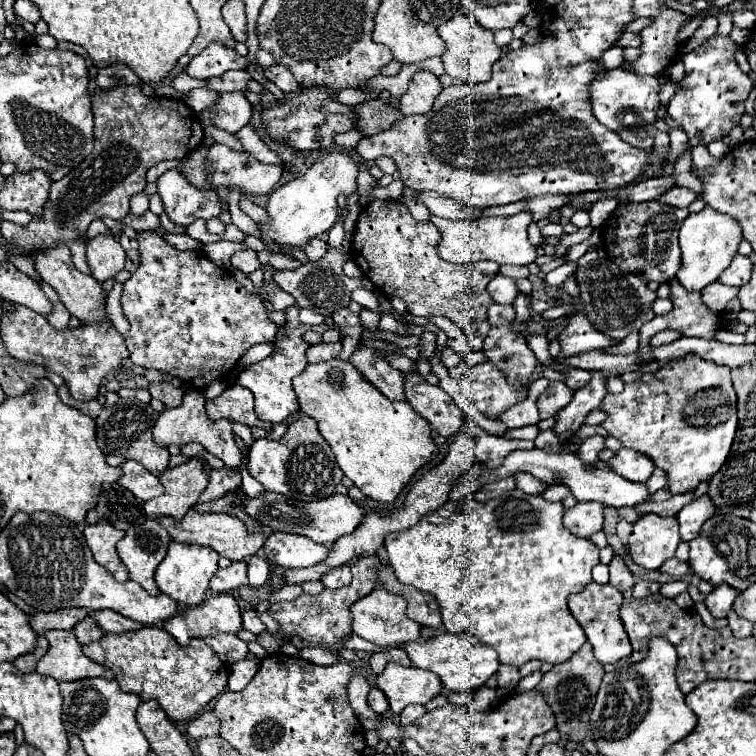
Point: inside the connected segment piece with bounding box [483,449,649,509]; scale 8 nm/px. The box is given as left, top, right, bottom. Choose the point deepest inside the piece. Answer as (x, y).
(587, 483)

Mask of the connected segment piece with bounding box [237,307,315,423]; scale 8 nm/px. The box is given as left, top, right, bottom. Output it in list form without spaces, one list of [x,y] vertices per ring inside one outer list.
[[[289,307],[287,309],[287,323],[283,329],[279,329],[279,337],[275,339],[275,351],[265,357],[263,361],[259,363],[253,363],[249,367],[245,367],[241,371],[241,375],[237,377],[237,383],[241,387],[247,387],[253,397],[255,397],[255,413],[261,421],[269,421],[269,423],[281,423],[285,421],[291,413],[299,411],[299,401],[297,401],[297,395],[293,391],[293,377],[299,375],[305,367],[307,367],[307,359],[305,359],[305,351],[307,351],[307,343],[303,341],[303,333],[311,329],[315,331],[313,327],[309,325],[303,325],[299,321],[299,307]]]

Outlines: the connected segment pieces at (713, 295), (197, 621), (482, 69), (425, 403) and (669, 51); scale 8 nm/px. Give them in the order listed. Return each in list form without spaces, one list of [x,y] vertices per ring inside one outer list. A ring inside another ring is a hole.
[[[719,281],[707,285],[703,291],[701,291],[701,297],[703,297],[703,303],[707,305],[709,311],[713,313],[721,313],[727,305],[727,301],[731,301],[733,297],[737,297],[737,287],[729,287],[729,285],[723,285]]]
[[[207,593],[205,603],[181,611],[163,623],[163,629],[171,633],[181,647],[191,639],[205,639],[221,633],[239,633],[243,629],[239,605],[229,593]]]
[[[461,13],[455,15],[451,21],[447,21],[445,25],[441,25],[437,31],[447,47],[445,55],[441,57],[447,75],[459,79],[465,85],[479,85],[491,79],[491,67],[501,57],[501,49],[493,41],[493,31],[479,27],[469,15]]]
[[[419,371],[405,373],[405,397],[439,435],[451,437],[463,427],[463,411],[455,405],[451,395],[439,385],[429,385]]]
[[[663,9],[653,25],[643,29],[641,35],[641,57],[633,61],[633,69],[641,75],[659,75],[669,67],[669,63],[679,55],[675,43],[677,31],[685,25],[687,15],[675,9]]]

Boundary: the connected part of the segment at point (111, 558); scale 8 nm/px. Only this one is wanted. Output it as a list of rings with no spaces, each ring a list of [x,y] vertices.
[[[103,519],[95,525],[85,525],[83,535],[85,535],[85,541],[87,541],[95,561],[99,565],[107,567],[117,581],[121,581],[121,583],[129,581],[127,567],[121,563],[121,559],[117,557],[117,551],[115,551],[117,541],[121,541],[125,535],[123,531],[115,529],[111,523],[105,523],[105,519]]]

